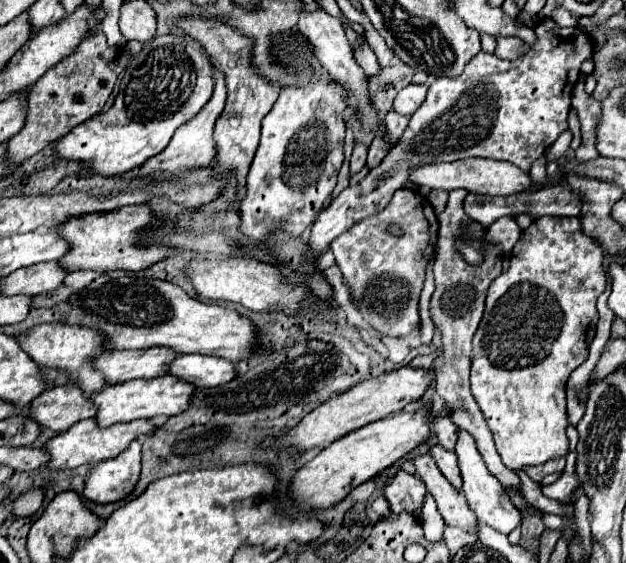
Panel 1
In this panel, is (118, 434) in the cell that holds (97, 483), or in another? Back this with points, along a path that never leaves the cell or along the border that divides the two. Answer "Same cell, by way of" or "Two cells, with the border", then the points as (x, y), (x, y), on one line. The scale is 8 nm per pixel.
Two cells, with the border (90, 467), (115, 458), (124, 450), (127, 450), (134, 440), (140, 439)

